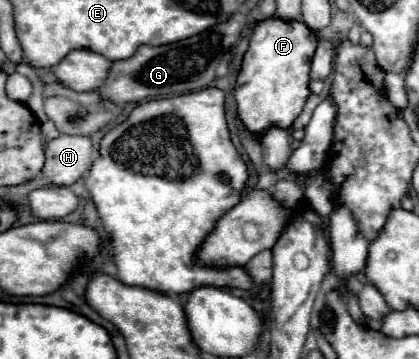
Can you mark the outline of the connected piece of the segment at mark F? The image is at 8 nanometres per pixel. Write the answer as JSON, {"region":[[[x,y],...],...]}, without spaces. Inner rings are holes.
{"region":[[[267,17],[253,25],[249,49],[243,57],[235,85],[237,113],[251,133],[261,135],[273,125],[283,129],[291,127],[311,93],[309,65],[317,45],[317,35],[299,19],[287,21],[281,17]]]}

